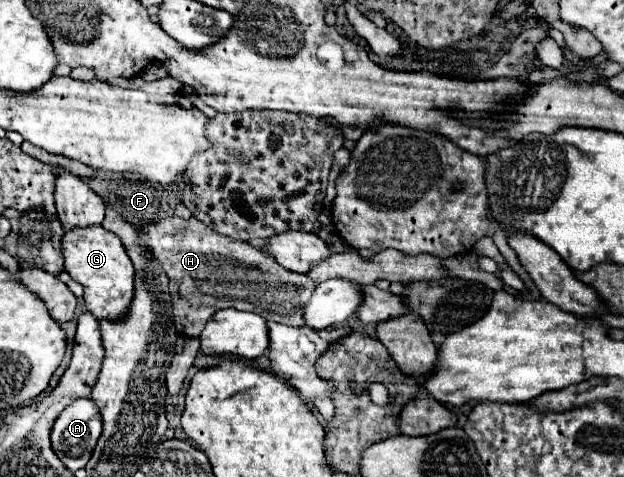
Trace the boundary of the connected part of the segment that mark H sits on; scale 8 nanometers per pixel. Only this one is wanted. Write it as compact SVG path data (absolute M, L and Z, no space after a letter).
M167 217L157 223L149 223L141 229L139 237L141 237L141 245L151 251L153 259L161 263L163 273L169 277L173 323L179 335L199 337L199 333L205 329L205 323L225 307L251 311L265 317L267 321L277 321L291 327L303 325L303 305L311 299L311 293L315 291L315 283L303 273L291 273L281 265L275 265L275 261L271 261L271 257L263 257L259 249L243 241L223 237L213 229L207 229L207 225L197 221L195 217L187 221L181 217Z

